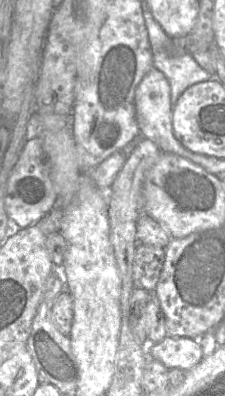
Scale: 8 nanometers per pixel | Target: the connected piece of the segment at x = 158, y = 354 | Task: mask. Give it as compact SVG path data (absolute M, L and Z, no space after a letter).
M168 336L160 343L148 344L146 353L169 370L178 368L185 372L195 367L204 357L199 340L187 337Z

